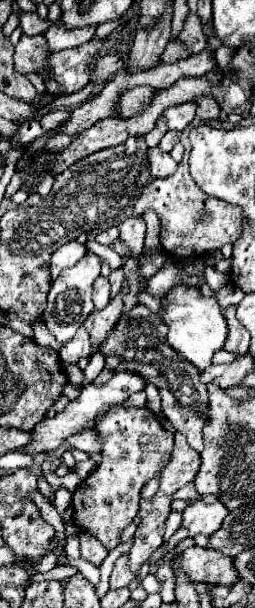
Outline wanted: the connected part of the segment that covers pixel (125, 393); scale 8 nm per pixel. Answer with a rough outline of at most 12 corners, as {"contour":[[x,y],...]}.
{"contour":[[134,372],[86,384],[64,412],[34,428],[28,454],[52,452],[92,426],[98,412],[146,388]]}

